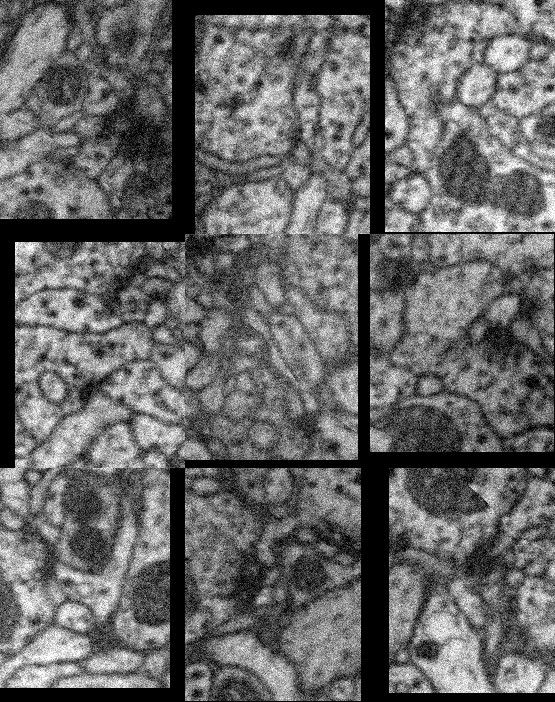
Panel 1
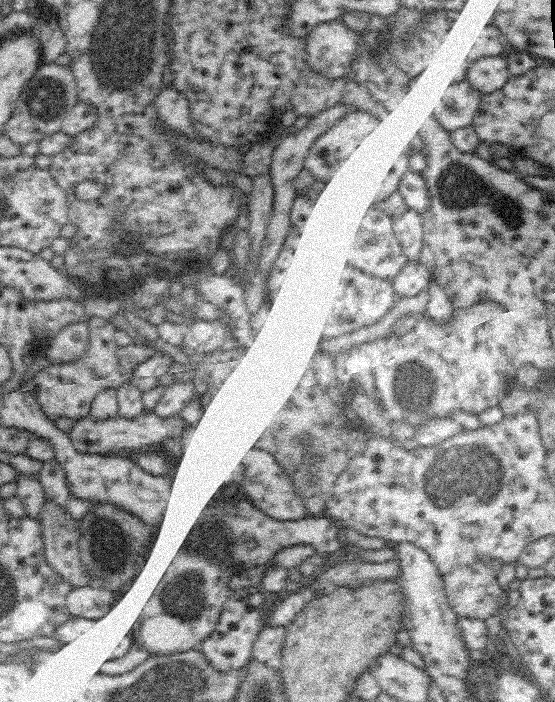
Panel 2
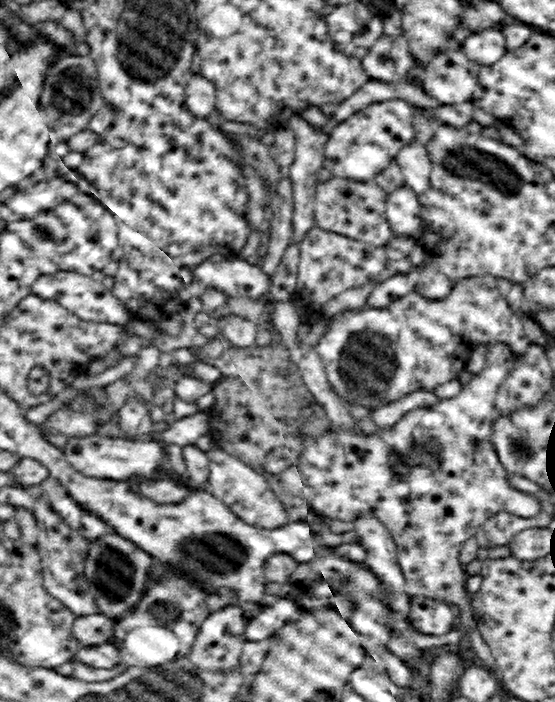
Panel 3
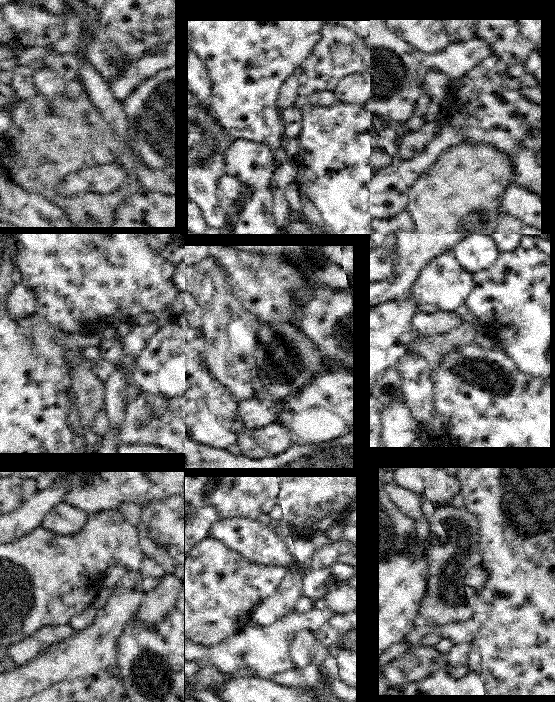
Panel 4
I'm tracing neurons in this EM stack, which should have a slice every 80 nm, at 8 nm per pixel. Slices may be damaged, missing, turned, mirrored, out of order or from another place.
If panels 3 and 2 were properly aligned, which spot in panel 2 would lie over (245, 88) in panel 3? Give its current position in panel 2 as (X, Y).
(224, 99)

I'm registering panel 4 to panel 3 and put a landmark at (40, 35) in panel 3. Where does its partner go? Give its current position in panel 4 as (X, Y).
(432, 526)

